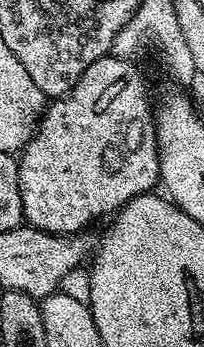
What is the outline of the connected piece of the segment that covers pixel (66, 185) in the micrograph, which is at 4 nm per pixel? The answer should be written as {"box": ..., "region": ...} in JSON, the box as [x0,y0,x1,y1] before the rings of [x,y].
{"box":[18,54,159,236],"region":[[[114,54],[97,58],[65,95],[52,99],[18,157],[19,189],[24,221],[30,227],[74,236],[102,216],[110,217],[134,196],[146,196],[159,179],[159,143],[155,133],[153,96],[141,69],[130,59]]]}

